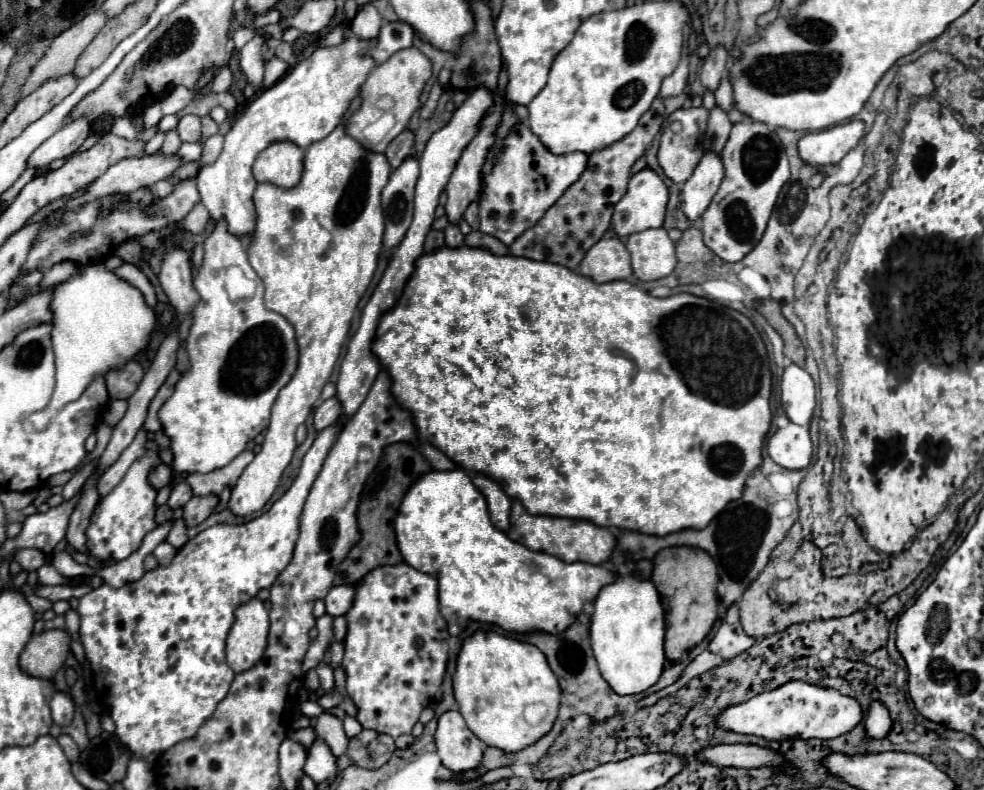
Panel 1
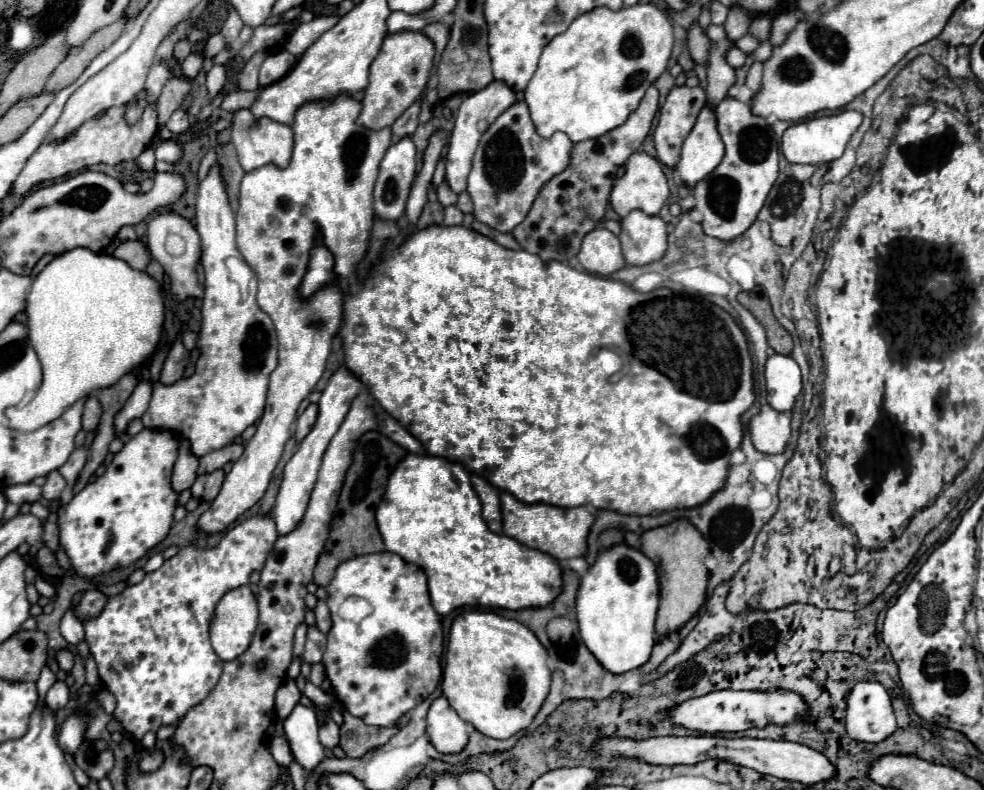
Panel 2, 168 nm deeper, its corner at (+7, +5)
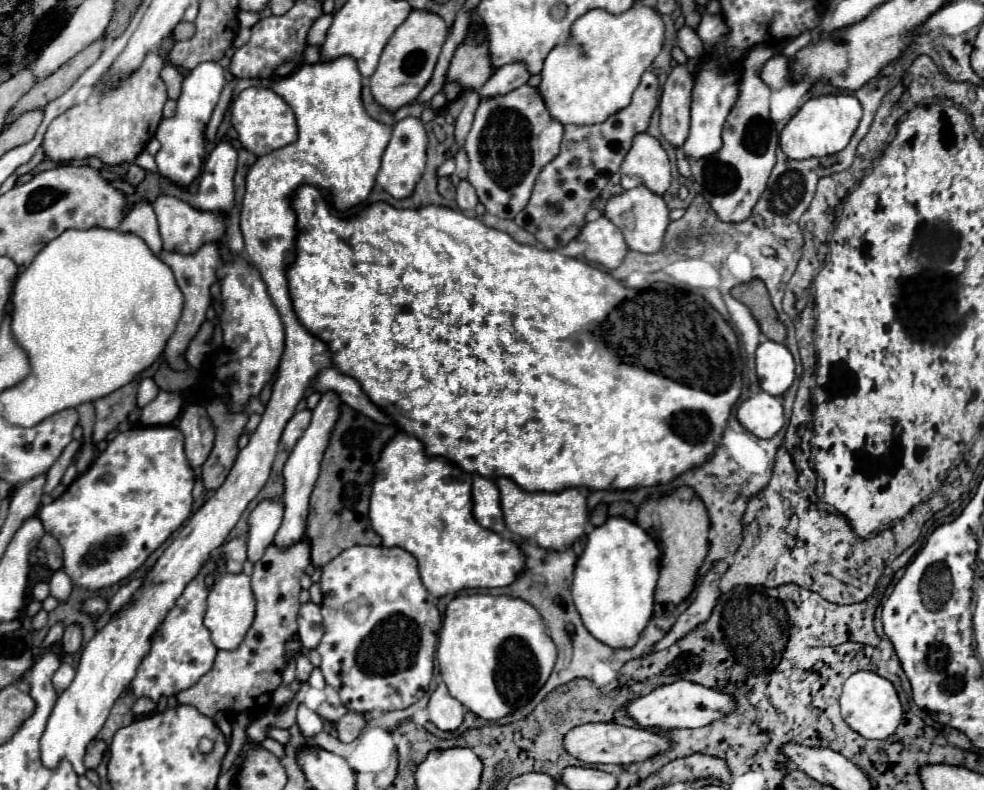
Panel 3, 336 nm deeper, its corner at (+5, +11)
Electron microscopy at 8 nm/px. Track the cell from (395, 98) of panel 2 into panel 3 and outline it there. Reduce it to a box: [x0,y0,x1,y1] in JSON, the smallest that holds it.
[369,10,447,112]

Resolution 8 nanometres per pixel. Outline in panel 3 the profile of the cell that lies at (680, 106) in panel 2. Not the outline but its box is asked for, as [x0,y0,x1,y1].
[661,64,693,148]

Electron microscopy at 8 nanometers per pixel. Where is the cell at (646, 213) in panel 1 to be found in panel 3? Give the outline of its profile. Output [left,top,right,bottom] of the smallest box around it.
[621,132,671,194]

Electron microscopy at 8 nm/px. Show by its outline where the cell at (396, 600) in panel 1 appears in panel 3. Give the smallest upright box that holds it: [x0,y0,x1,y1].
[317,546,441,712]

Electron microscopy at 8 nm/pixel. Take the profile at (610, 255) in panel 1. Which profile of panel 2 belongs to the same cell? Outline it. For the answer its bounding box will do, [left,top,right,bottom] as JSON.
[577,228,625,276]

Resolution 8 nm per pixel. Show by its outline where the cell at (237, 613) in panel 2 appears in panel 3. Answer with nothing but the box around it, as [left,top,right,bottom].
[203,572,255,650]

